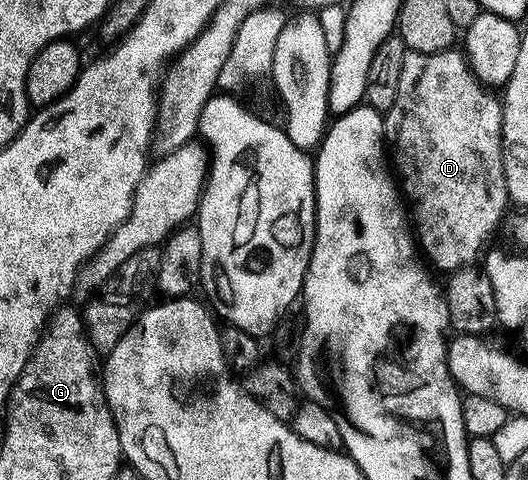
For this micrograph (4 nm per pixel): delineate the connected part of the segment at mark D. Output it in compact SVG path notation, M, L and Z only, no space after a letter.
M461 49L445 50L439 54L407 53L404 73L400 75L400 97L396 100L396 108L384 115L386 141L401 193L412 215L416 241L435 271L461 272L473 267L474 261L487 253L489 242L507 221L506 209L511 209L512 203L505 180L502 109L503 99L487 89Z

